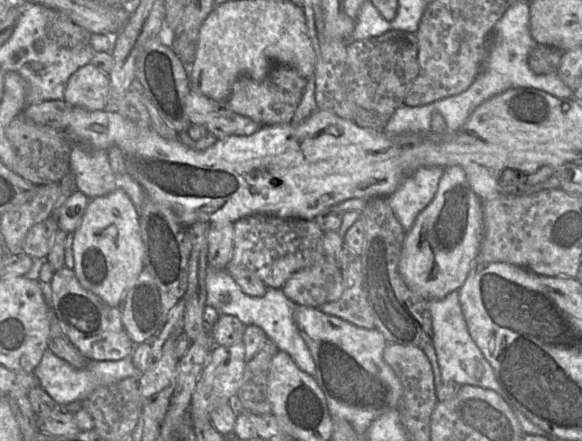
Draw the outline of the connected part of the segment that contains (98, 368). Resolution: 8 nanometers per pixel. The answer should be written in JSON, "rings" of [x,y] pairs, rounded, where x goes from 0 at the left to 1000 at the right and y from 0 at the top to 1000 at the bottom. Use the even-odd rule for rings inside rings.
{"rings":[[[79,794],[55,846],[62,853],[67,875],[91,907],[101,918],[113,918],[129,909],[139,912],[172,878],[194,873],[215,857],[234,857],[237,837],[223,810],[203,819],[153,816],[144,834],[132,837],[91,798]]]}

